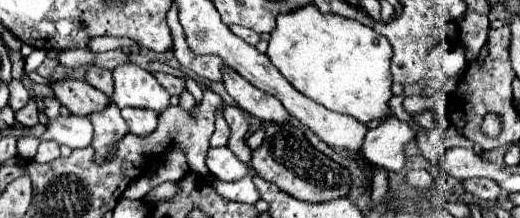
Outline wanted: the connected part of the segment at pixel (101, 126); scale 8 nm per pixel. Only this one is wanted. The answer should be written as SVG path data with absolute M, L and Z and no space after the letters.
M112 103L106 111L98 111L98 115L90 115L94 125L94 137L90 147L94 149L94 161L106 163L118 145L120 139L128 135L128 125L120 115L120 109Z

